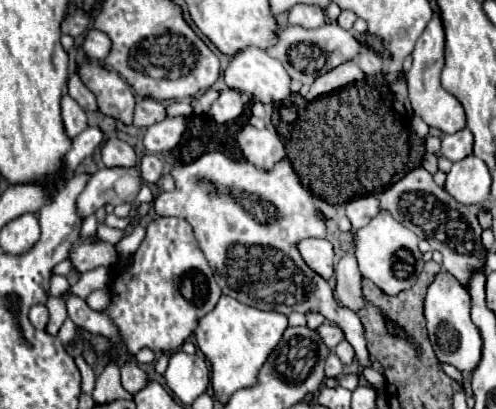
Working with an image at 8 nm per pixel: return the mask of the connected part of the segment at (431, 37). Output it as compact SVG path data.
M433 14L431 22L427 24L425 32L421 34L421 38L415 44L413 66L407 72L407 84L409 84L409 98L411 98L413 112L417 116L421 116L431 128L439 128L445 134L453 134L453 132L465 128L465 112L463 112L461 102L455 96L451 96L449 92L445 92L445 88L441 86L443 46L445 46L443 26L441 26L441 20L439 20L439 14Z

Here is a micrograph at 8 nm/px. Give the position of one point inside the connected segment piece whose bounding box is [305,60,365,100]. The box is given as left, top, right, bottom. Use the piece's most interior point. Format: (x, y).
(348, 72)

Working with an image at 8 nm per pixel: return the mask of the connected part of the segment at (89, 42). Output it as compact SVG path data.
M87 30L83 40L83 52L89 60L103 60L111 50L111 40L101 30Z

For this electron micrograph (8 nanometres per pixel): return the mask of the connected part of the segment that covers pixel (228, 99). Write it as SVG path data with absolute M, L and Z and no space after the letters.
M221 90L221 96L213 102L209 114L215 118L215 122L225 124L235 120L243 112L243 100L237 90Z

